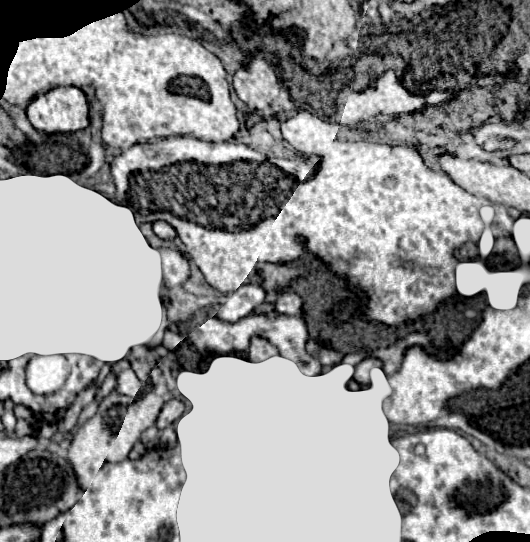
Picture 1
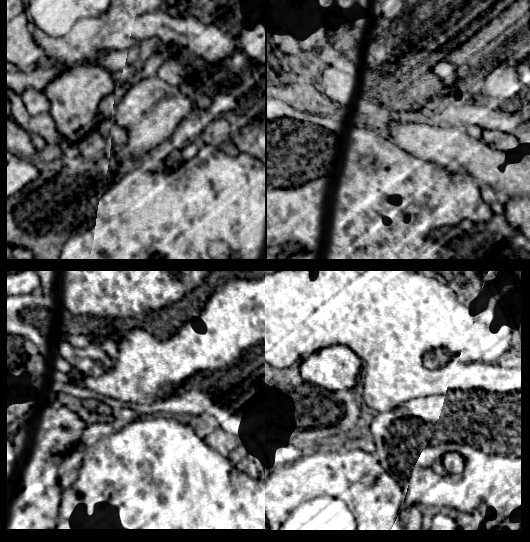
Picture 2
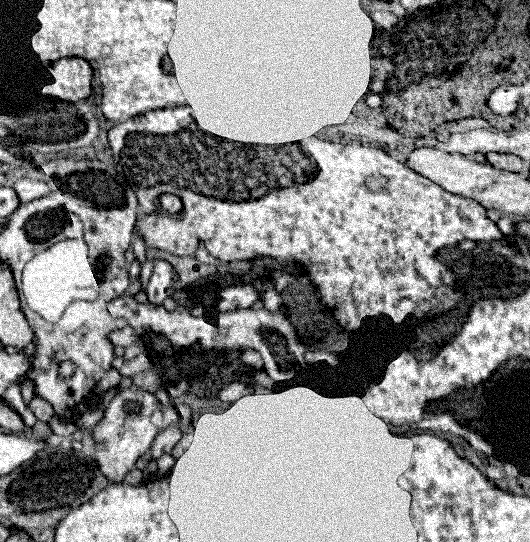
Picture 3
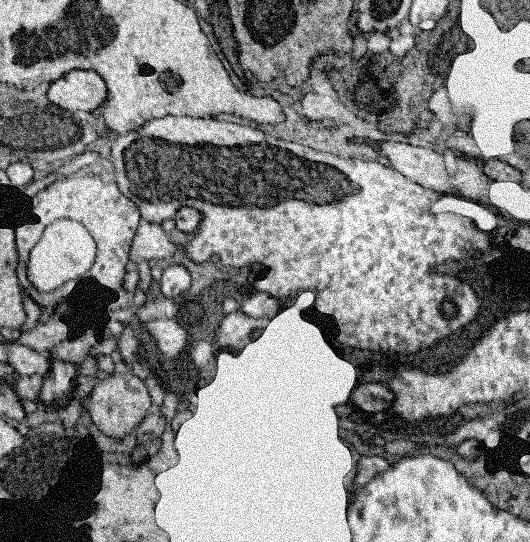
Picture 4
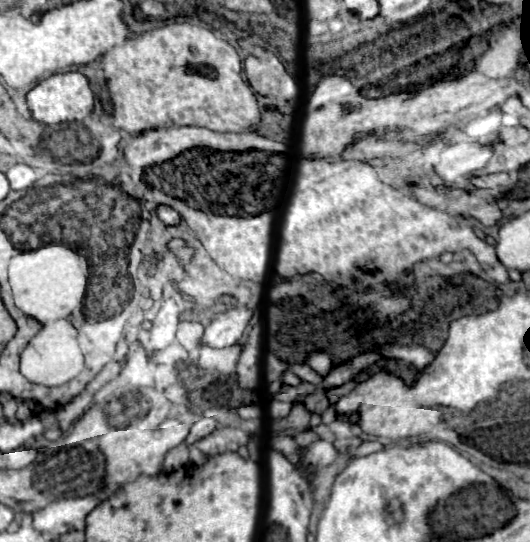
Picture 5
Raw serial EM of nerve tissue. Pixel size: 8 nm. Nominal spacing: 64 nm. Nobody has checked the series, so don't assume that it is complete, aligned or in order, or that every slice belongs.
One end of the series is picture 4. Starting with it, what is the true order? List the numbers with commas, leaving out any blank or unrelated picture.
4, 2, 3, 1, 5

